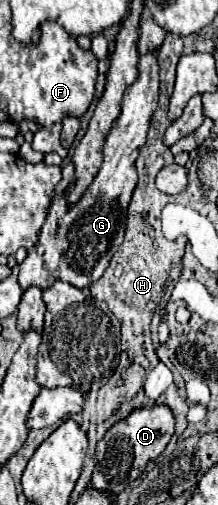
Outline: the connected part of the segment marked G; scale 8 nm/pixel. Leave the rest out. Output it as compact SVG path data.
M146 52L138 60L138 78L124 92L122 114L112 126L108 140L102 148L102 168L96 174L94 182L88 186L86 194L74 204L66 204L66 194L60 194L50 208L50 214L40 230L40 240L34 248L28 250L26 260L20 264L18 286L26 290L28 286L48 288L56 280L64 280L76 288L92 286L108 268L110 258L114 256L120 240L124 238L124 216L128 202L136 188L136 168L134 162L138 152L146 144L146 132L150 128L152 114L158 108L160 94L160 68L158 54Z

